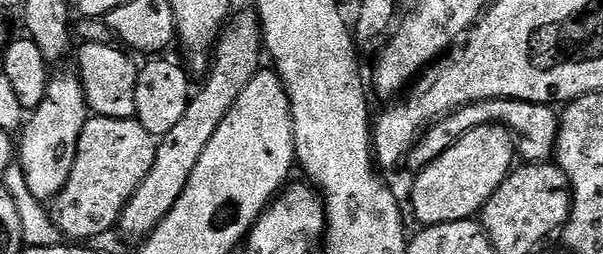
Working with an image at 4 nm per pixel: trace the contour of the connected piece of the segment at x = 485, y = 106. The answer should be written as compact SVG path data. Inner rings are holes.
M495 98L494 100L484 100L482 102L471 102L470 104L456 110L453 114L448 114L444 118L433 122L412 145L412 151L408 153L406 166L412 169L412 172L425 170L446 148L454 148L466 132L474 132L476 128L483 126L504 126L508 133L520 138L524 143L519 143L518 154L520 154L525 163L548 162L553 157L556 149L556 134L560 131L560 119L557 111L551 105L543 106L537 102L523 102L522 100L510 100L509 98Z

